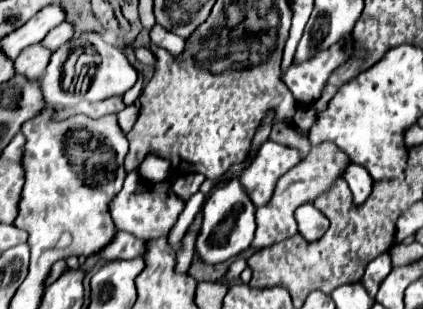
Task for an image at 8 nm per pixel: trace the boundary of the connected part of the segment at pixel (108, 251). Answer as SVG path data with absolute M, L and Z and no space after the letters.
M116 232L116 238L112 238L112 242L108 242L108 246L104 246L104 250L100 250L100 258L104 260L130 260L136 256L144 254L144 240L134 238L128 232Z

